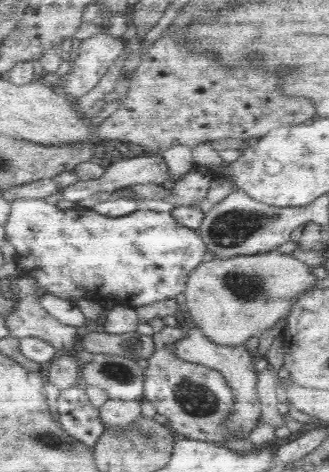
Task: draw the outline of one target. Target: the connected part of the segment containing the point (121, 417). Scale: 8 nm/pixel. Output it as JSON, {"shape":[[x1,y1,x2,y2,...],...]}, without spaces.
{"shape":[[109,399,100,408,98,417,106,429,129,429,140,414,139,401]]}

